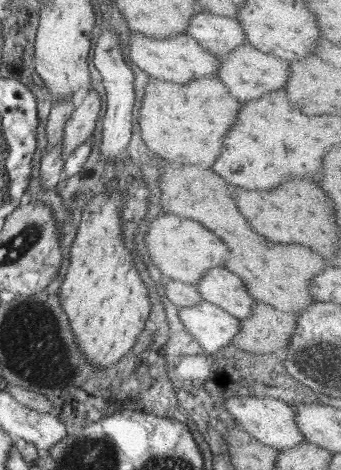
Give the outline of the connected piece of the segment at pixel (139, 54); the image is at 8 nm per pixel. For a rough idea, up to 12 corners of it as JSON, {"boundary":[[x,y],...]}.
{"boundary":[[125,34],[129,58],[149,76],[187,84],[217,76],[191,35]]}

